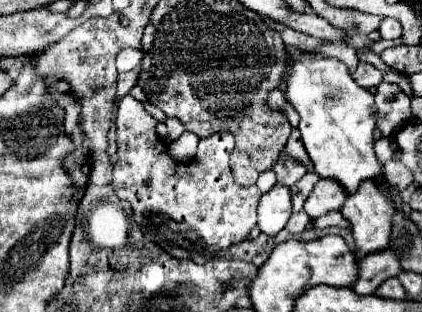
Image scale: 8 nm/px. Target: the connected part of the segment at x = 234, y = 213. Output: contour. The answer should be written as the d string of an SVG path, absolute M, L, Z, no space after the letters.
M125 96L117 108L117 140L119 140L119 162L113 168L113 188L121 200L127 200L133 208L133 218L143 230L145 238L159 244L167 254L177 260L193 260L195 264L205 264L219 250L227 250L247 238L247 232L257 224L257 204L261 198L259 188L239 186L229 168L229 154L233 150L231 132L219 132L199 142L197 156L189 164L179 164L169 158L165 142L157 136L157 120L145 112L143 104L133 96Z

